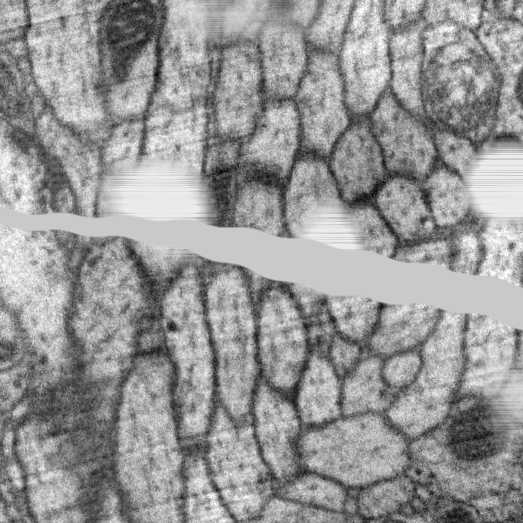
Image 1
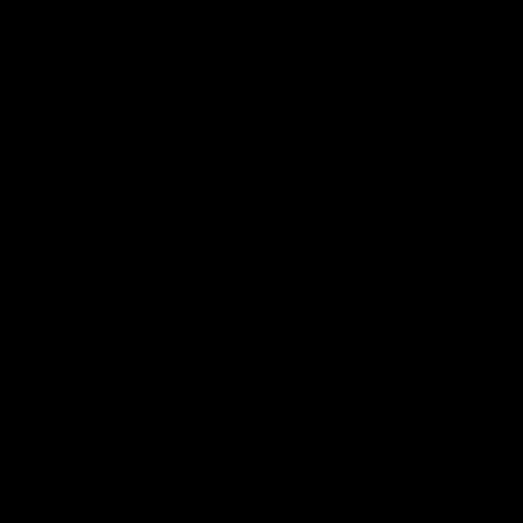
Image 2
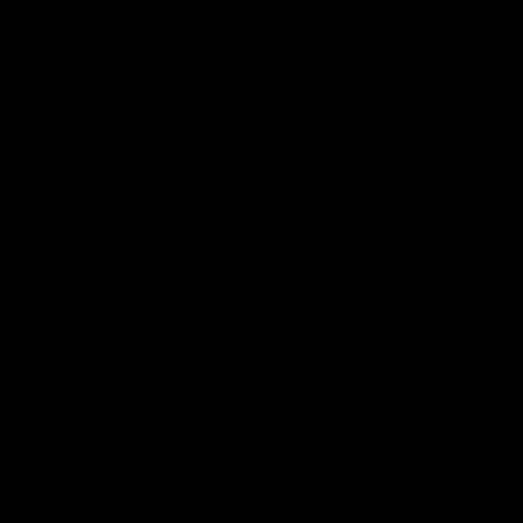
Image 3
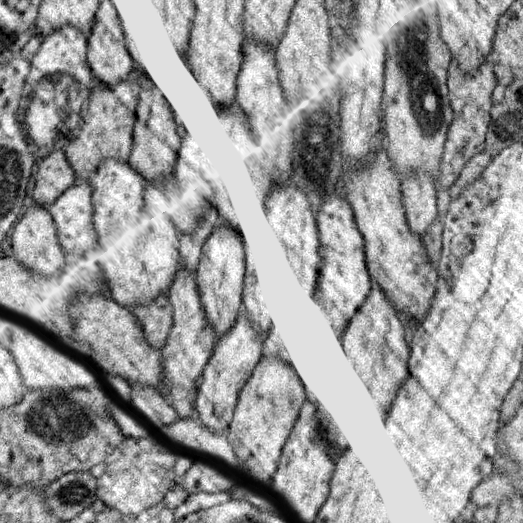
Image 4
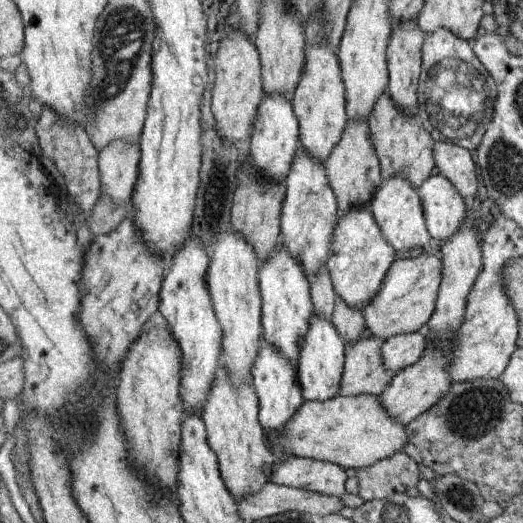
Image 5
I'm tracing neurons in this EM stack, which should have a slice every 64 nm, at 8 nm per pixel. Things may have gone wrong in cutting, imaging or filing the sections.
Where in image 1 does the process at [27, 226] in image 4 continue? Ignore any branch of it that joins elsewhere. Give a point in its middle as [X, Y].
[422, 408]

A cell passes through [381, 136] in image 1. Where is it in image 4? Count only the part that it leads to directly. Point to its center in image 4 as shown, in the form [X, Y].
[104, 133]

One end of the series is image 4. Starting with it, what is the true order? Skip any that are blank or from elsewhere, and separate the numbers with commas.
4, 5, 1

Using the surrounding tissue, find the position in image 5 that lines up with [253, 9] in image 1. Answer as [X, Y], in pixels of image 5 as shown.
[251, 17]

